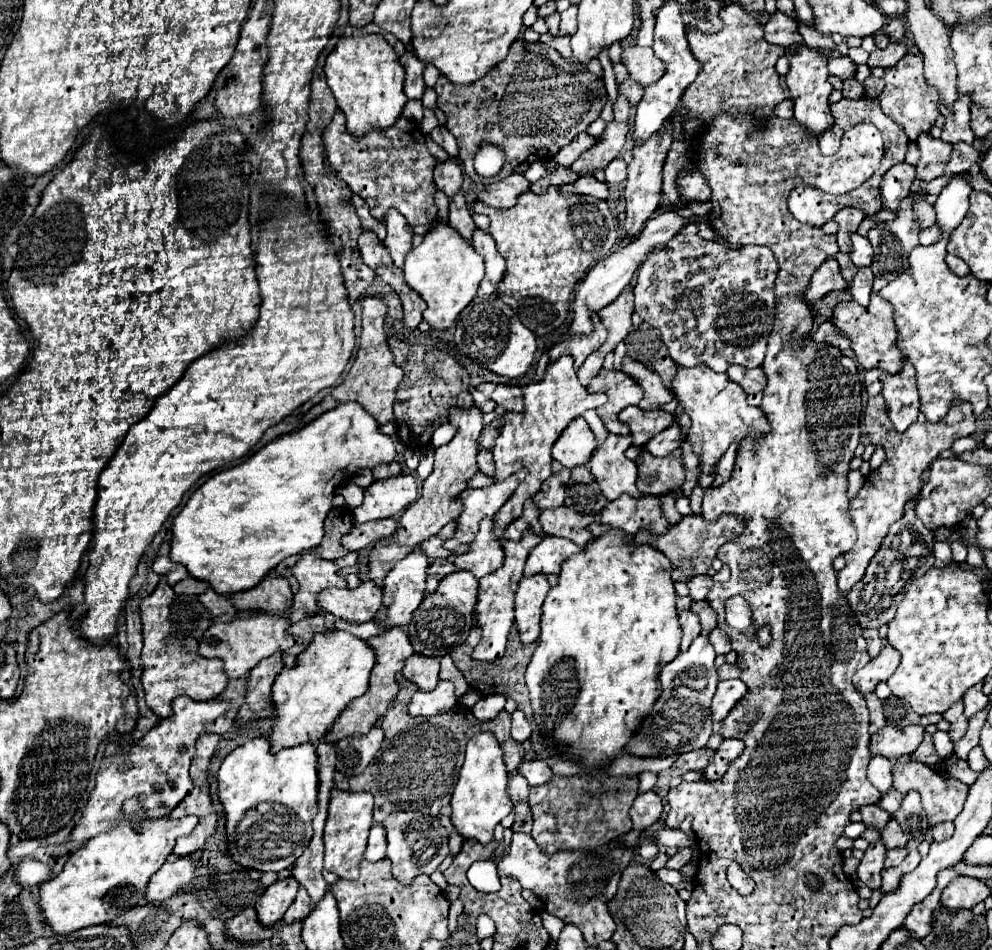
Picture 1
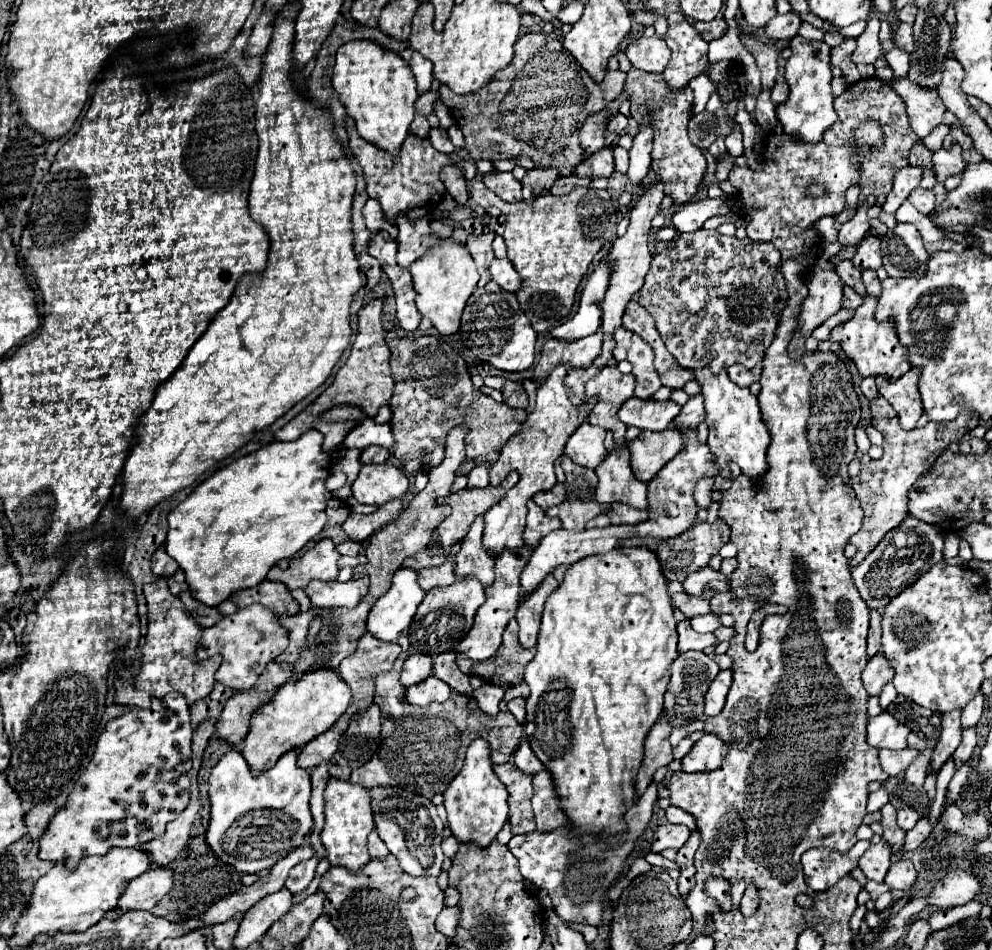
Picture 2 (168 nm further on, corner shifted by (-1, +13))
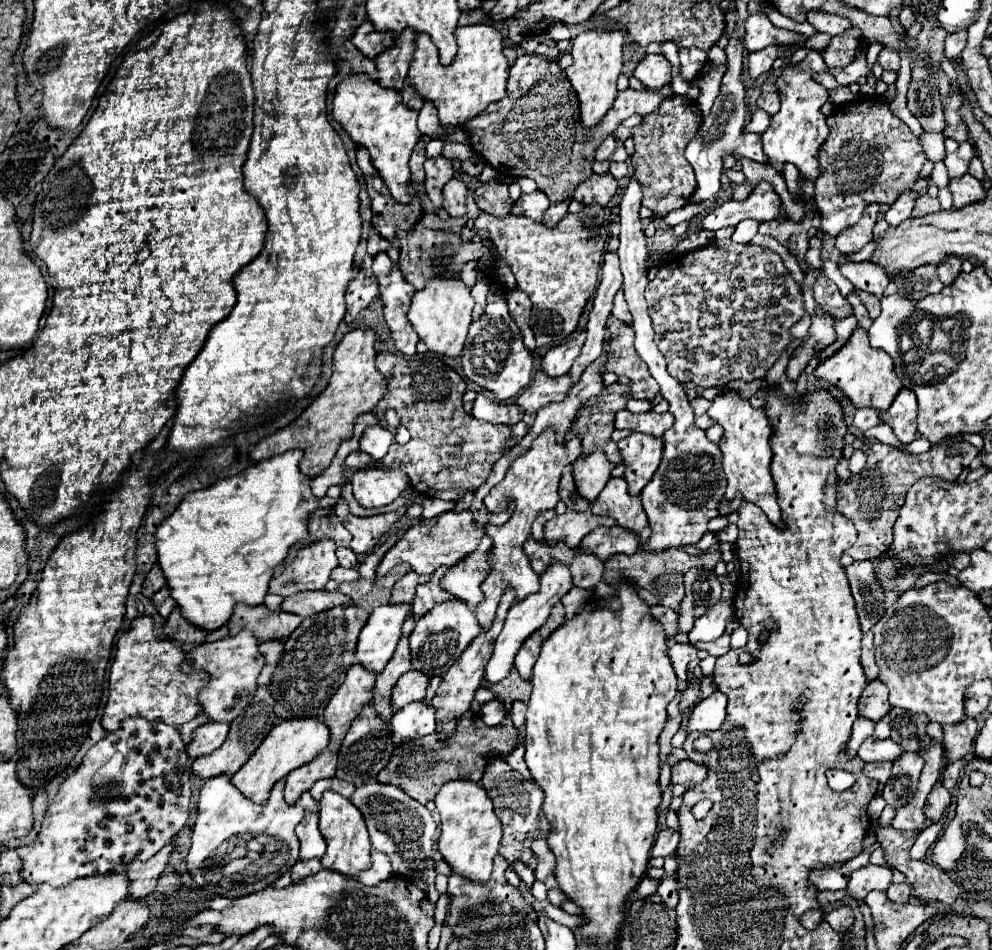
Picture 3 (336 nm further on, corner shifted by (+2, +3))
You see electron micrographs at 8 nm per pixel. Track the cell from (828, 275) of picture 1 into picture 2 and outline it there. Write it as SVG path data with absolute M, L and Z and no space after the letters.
M824 263L816 269L806 283L808 297L802 303L802 311L798 315L798 327L788 345L788 353L792 359L800 359L804 355L804 343L812 335L816 327L820 327L830 315L838 313L842 307L842 279L838 279L836 271L830 269L830 263Z

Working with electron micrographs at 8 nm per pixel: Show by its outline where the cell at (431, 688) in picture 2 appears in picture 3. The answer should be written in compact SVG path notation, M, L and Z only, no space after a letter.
M425 701L407 703L403 709L395 711L395 715L391 717L395 743L399 745L405 739L423 737L427 733L433 733L437 727L435 713L437 709L433 705L427 705Z

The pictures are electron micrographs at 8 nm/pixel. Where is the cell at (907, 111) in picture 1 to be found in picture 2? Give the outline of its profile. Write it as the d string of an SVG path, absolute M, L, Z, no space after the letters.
M910 79L892 81L892 87L906 103L906 111L914 133L920 139L928 137L942 123L942 117L946 113L946 107L942 99L938 99L938 93L922 89Z

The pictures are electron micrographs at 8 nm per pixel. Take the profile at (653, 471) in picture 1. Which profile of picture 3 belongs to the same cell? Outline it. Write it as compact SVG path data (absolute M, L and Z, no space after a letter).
M631 433L617 443L625 463L625 481L629 483L629 493L639 495L641 489L651 481L653 473L663 459L663 439L645 433Z

